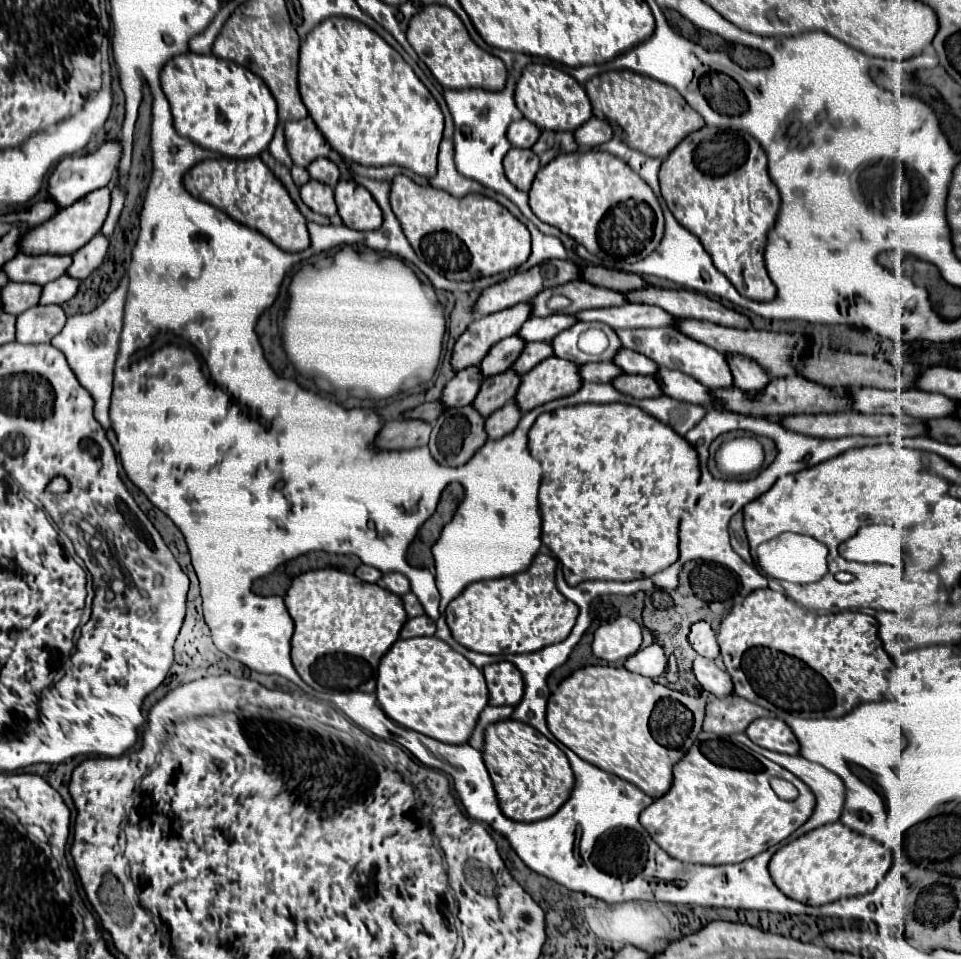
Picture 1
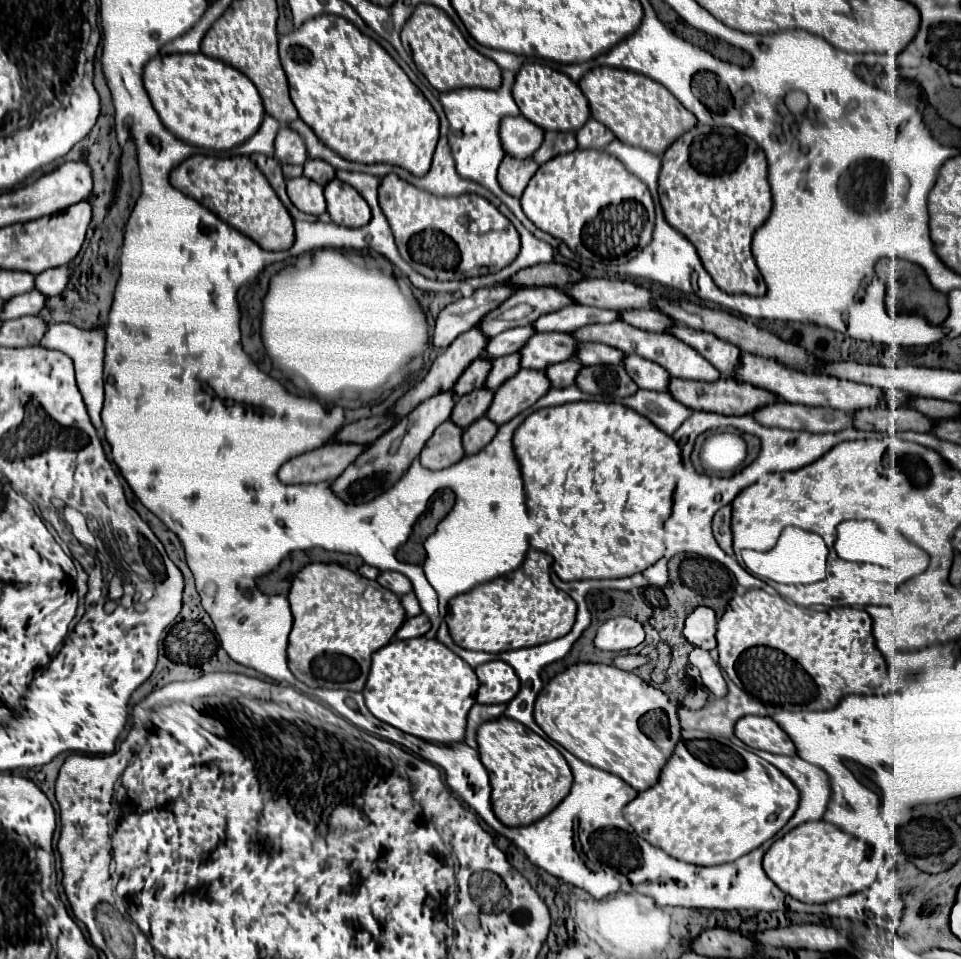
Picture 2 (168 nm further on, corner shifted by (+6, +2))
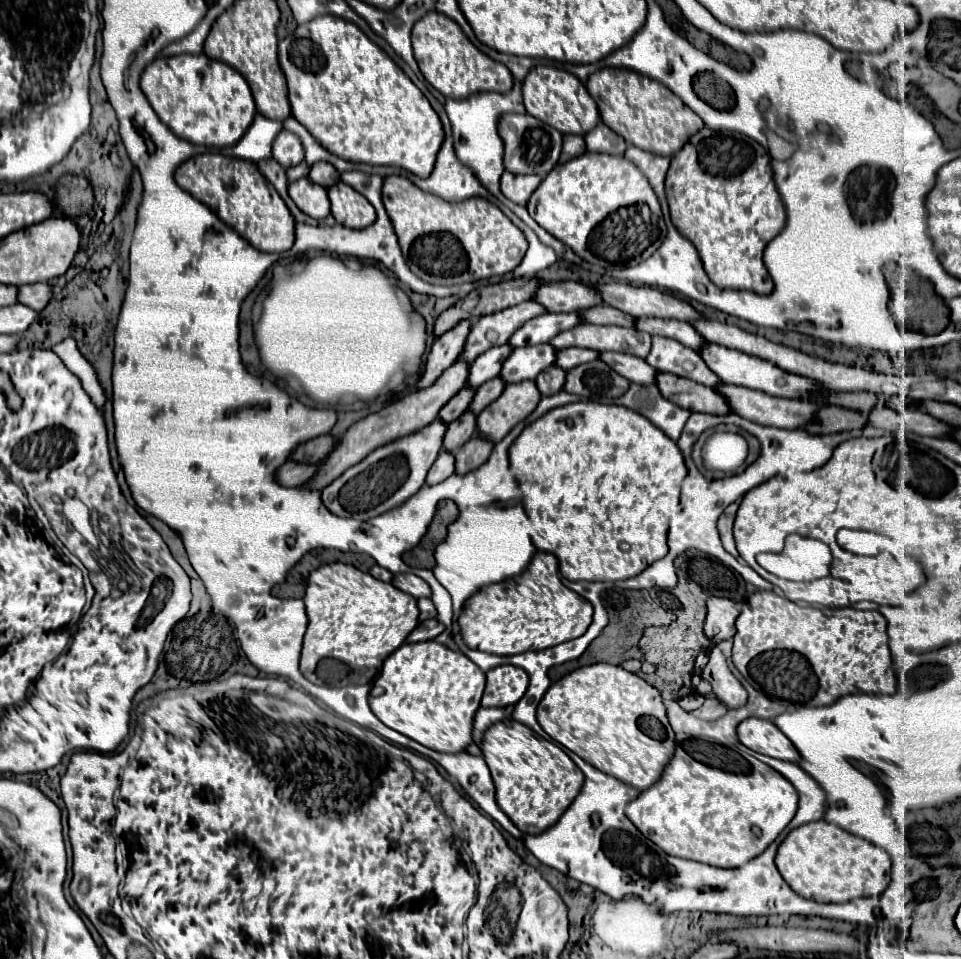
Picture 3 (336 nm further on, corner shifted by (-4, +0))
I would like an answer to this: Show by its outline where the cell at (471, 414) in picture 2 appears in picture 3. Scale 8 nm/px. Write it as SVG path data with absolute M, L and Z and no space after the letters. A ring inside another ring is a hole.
M464 412L456 422L448 424L442 448L448 452L454 452L464 442L468 442L474 436L474 432L476 432L476 416L472 412Z

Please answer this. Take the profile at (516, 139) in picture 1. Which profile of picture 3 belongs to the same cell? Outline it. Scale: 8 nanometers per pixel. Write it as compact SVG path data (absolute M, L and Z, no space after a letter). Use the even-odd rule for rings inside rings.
M508 112L500 116L498 134L504 142L504 170L512 174L536 174L544 178L556 166L562 150L562 134L556 128L532 118L530 114Z

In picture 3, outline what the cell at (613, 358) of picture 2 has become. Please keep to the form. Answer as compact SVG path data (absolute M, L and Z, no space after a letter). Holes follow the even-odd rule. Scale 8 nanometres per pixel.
M566 348L566 350L558 350L556 352L556 364L562 370L572 370L572 366L584 364L584 362L592 362L598 358L598 352L594 350L586 350L586 348Z

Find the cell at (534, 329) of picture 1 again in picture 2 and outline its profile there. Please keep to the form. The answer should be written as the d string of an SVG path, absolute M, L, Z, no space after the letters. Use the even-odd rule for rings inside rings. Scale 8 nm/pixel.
M522 326L522 328L512 328L506 330L498 336L494 336L488 346L486 346L486 354L490 358L498 358L504 354L512 354L512 352L520 352L526 344L526 340L530 340L530 336L536 334L534 326Z

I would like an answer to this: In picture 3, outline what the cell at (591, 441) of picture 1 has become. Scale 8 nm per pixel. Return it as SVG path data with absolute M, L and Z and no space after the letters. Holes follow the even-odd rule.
M572 402L560 408L552 408L546 412L542 418L532 422L522 430L522 434L514 440L514 444L508 450L510 456L510 470L516 476L516 482L522 492L522 504L524 510L530 518L530 538L532 544L542 550L550 552L558 558L558 568L560 574L566 580L588 580L588 582L608 582L608 580L626 580L632 576L638 576L646 566L652 562L664 558L668 554L666 546L666 532L668 532L668 522L670 514L678 510L678 496L680 496L680 482L686 476L686 466L680 448L676 446L674 440L670 440L662 430L656 430L648 418L642 414L636 414L624 406L616 404L598 404L598 402Z

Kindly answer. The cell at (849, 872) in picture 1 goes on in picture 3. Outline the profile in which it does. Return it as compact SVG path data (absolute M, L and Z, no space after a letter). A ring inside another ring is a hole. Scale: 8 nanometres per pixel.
M826 820L792 830L778 846L776 866L796 894L816 902L846 902L860 896L878 896L892 880L892 860L882 848Z

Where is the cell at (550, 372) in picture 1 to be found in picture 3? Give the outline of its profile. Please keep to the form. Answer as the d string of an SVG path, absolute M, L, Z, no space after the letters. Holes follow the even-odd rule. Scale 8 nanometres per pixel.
M532 380L506 386L500 398L490 402L476 418L476 428L484 440L500 442L518 422L522 422L540 402L540 392Z

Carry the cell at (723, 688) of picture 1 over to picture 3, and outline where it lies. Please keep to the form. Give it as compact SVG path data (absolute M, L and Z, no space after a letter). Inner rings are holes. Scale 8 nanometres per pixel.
M716 646L712 648L710 660L702 670L702 678L708 680L712 686L710 698L716 698L726 708L740 708L744 706L744 702L748 702L748 692L744 690L740 680L730 672L724 654Z

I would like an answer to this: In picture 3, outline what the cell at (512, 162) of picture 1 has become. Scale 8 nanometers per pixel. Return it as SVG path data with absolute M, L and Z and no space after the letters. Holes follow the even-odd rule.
M504 172L500 180L500 190L508 200L516 202L518 206L526 206L528 198L538 188L538 184L540 184L538 176L520 176L520 174Z

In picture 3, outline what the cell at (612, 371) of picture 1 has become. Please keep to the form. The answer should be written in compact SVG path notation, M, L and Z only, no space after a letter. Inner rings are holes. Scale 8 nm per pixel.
M550 366L548 370L544 370L538 378L536 378L536 386L540 390L542 396L552 396L556 392L562 390L564 386L564 378L566 378L566 372L560 370L558 366Z

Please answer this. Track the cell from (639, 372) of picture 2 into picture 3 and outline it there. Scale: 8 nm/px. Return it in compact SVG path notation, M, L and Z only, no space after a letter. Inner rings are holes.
M600 352L598 358L634 384L654 384L656 370L652 366L648 366L648 362L644 362L636 356L618 354L618 352Z

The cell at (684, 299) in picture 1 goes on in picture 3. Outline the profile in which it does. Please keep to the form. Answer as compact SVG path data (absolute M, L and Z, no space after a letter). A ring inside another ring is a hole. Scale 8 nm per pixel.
M550 282L542 284L532 296L534 302L546 308L546 312L576 312L596 304L602 304L600 294L580 282Z

